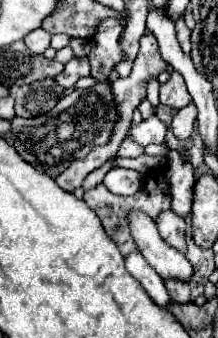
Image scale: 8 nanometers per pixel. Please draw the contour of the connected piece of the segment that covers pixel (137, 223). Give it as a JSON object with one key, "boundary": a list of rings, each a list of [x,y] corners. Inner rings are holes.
{"boundary":[[[131,212],[129,222],[131,222],[133,240],[141,248],[141,254],[145,254],[149,266],[153,266],[153,270],[163,280],[189,282],[193,278],[195,268],[191,266],[191,262],[161,240],[155,222],[147,214]]]}

